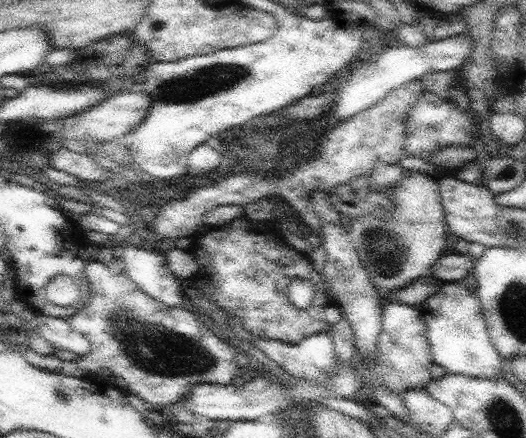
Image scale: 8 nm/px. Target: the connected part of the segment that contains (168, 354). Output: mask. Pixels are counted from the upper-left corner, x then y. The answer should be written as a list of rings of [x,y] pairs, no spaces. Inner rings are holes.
[[[97,257],[87,264],[87,279],[90,285],[90,298],[81,311],[66,317],[73,329],[80,331],[90,341],[91,349],[76,361],[58,361],[41,355],[27,346],[23,348],[26,358],[40,369],[61,373],[69,377],[98,379],[101,369],[108,369],[113,380],[129,389],[146,401],[150,408],[160,408],[177,403],[191,388],[203,383],[231,385],[233,380],[241,379],[239,364],[235,358],[237,348],[224,336],[217,336],[210,330],[209,321],[199,316],[192,308],[170,306],[147,295],[132,280],[121,258],[114,257],[111,262],[98,262]]]

